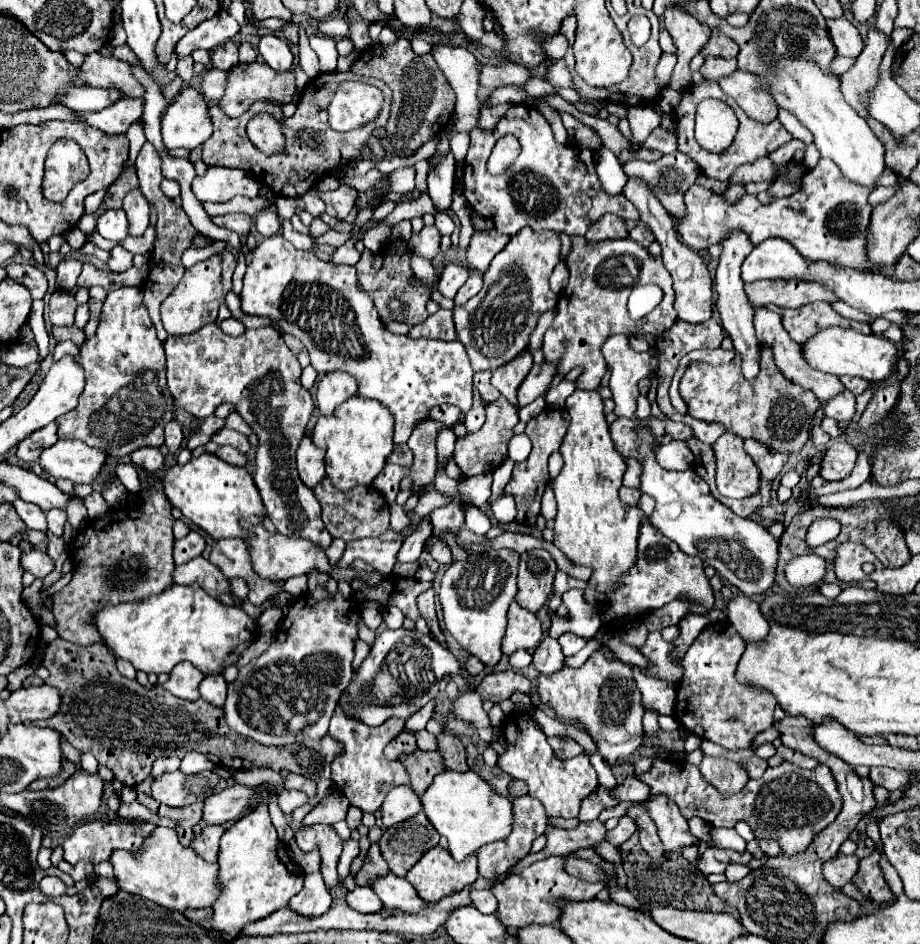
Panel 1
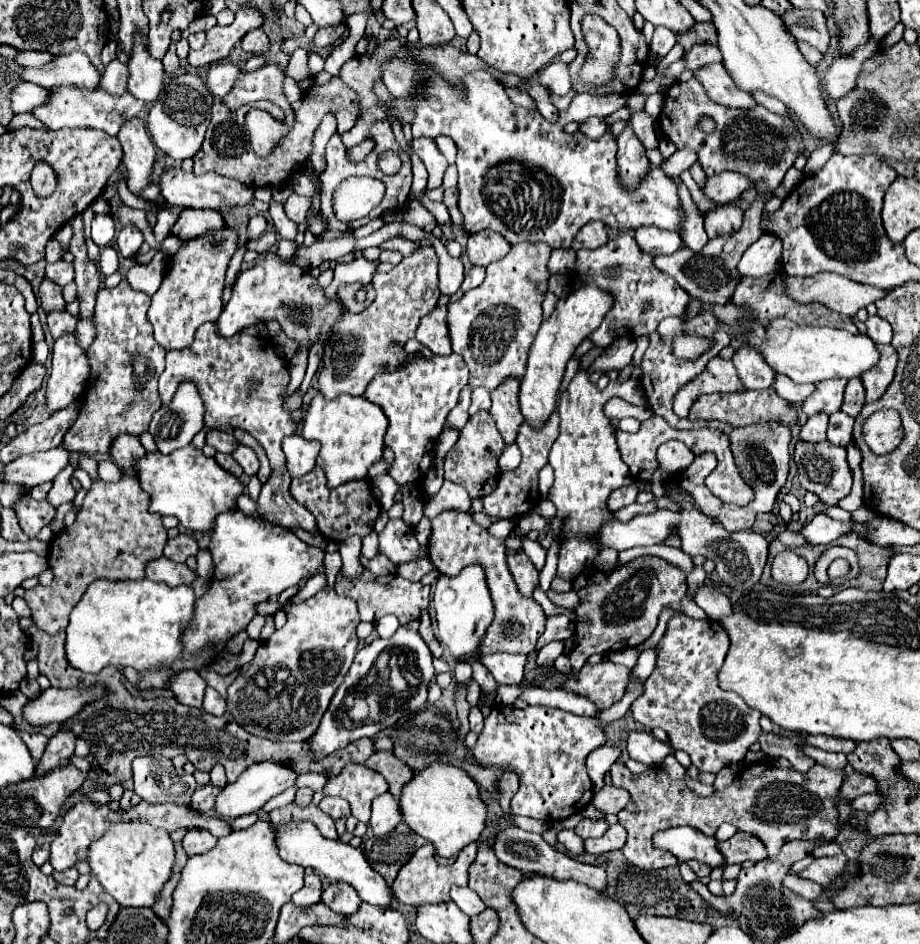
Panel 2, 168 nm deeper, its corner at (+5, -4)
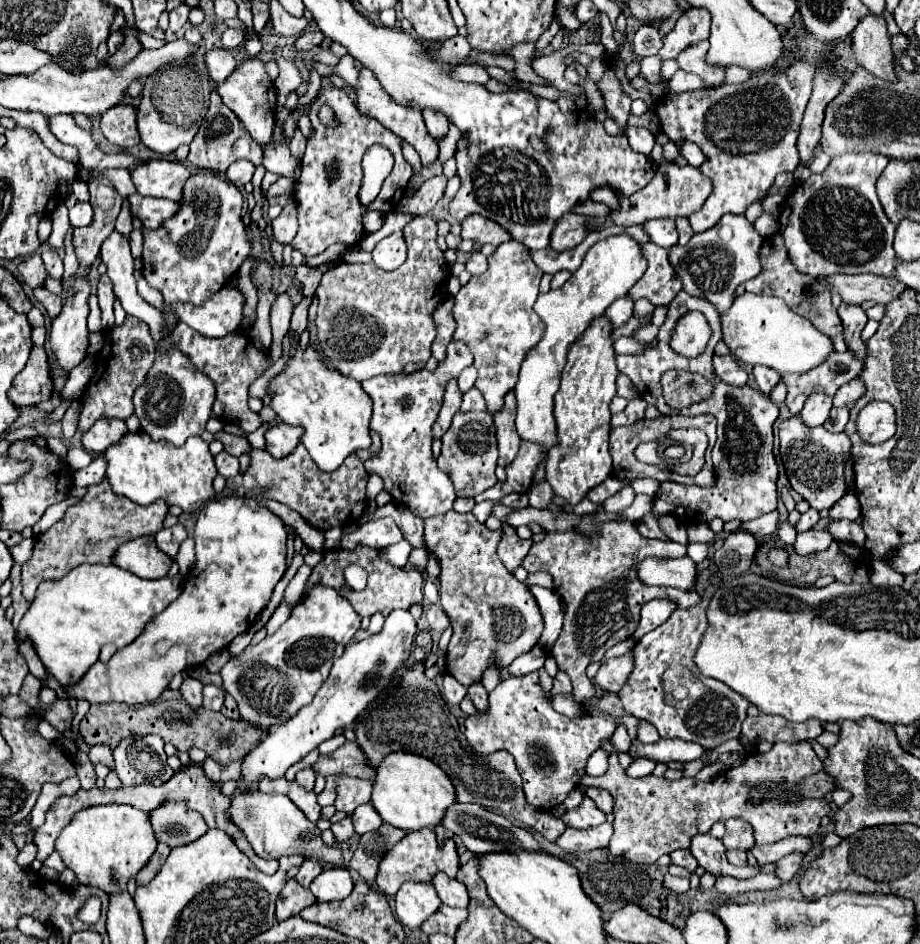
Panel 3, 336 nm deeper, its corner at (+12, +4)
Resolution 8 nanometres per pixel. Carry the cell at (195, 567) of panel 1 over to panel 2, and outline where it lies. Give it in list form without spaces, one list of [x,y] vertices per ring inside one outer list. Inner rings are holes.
[[[165,556],[153,560],[147,564],[147,578],[155,582],[165,582],[169,586],[181,586],[181,584],[193,584],[197,580],[197,572],[191,570],[187,564],[177,564],[167,560]]]

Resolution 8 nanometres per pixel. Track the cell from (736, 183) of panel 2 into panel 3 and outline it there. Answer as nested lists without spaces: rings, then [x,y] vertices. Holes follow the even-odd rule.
[[[666,164],[656,168],[656,176],[650,180],[648,186],[628,196],[628,200],[620,200],[620,210],[610,212],[610,216],[616,226],[644,224],[646,220],[652,220],[652,218],[680,218],[680,216],[688,218],[690,214],[702,208],[710,192],[712,192],[712,182],[698,168]]]

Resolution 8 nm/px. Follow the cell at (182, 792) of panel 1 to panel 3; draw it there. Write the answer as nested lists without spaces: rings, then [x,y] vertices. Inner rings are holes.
[[[156,734],[124,738],[112,750],[112,756],[114,770],[124,786],[160,786],[174,774],[174,770],[166,764],[164,740]]]

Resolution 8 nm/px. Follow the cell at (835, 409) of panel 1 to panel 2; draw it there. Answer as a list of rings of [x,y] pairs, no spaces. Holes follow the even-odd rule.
[[[823,380],[817,384],[815,392],[803,402],[803,412],[807,416],[815,416],[819,412],[827,412],[827,416],[835,414],[843,406],[843,388],[847,380]]]

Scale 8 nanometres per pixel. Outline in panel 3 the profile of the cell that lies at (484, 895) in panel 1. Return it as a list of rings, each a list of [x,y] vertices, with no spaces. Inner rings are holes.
[[[436,872],[432,878],[432,884],[436,888],[436,894],[440,894],[442,904],[446,906],[456,906],[456,908],[466,908],[468,906],[468,892],[462,882],[456,878],[448,878],[444,872]]]

